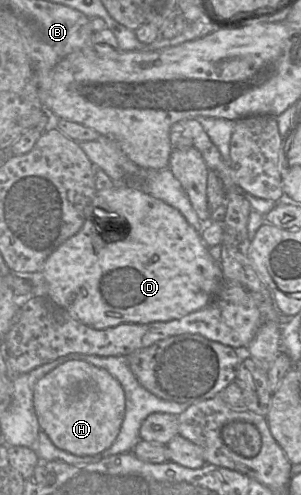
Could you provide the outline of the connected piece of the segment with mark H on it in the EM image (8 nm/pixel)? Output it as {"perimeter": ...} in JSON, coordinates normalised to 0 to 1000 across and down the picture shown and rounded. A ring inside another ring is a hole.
{"perimeter":[[[279,727],[213,731],[113,784],[113,824],[136,863],[186,903],[252,921],[309,921],[372,901],[415,840],[409,782],[355,747]]]}

